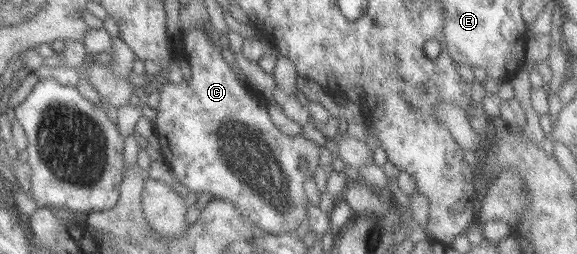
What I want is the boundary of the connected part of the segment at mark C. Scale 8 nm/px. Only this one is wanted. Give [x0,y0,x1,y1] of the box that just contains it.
[152,28,318,234]

